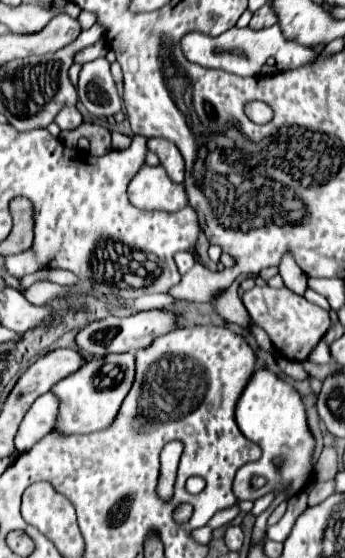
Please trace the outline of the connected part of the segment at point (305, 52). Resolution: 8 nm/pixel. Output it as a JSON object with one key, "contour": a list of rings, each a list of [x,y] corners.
{"contour":[[[274,25],[270,29],[262,29],[262,31],[254,31],[250,27],[244,29],[230,29],[226,33],[222,33],[220,37],[210,37],[197,31],[187,33],[180,42],[184,57],[192,63],[198,63],[202,67],[210,67],[210,69],[222,69],[240,77],[252,77],[258,75],[260,69],[264,67],[268,57],[276,59],[276,67],[278,71],[288,71],[298,67],[300,63],[310,63],[314,61],[316,53],[310,47],[302,47],[300,43],[288,41],[280,27]]]}

